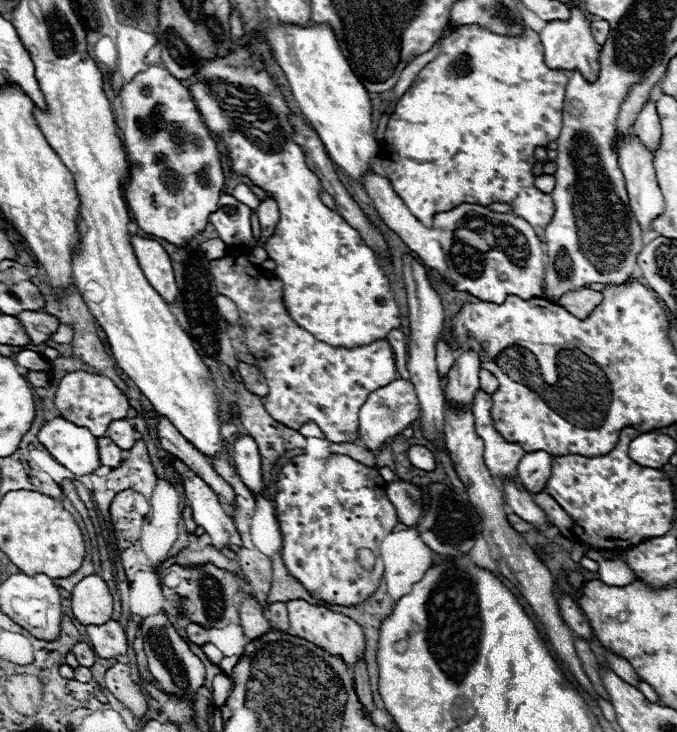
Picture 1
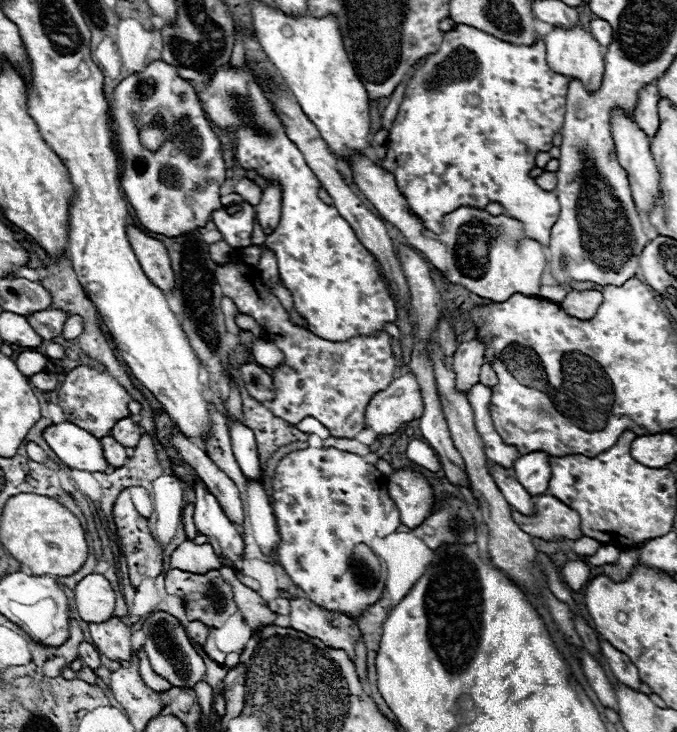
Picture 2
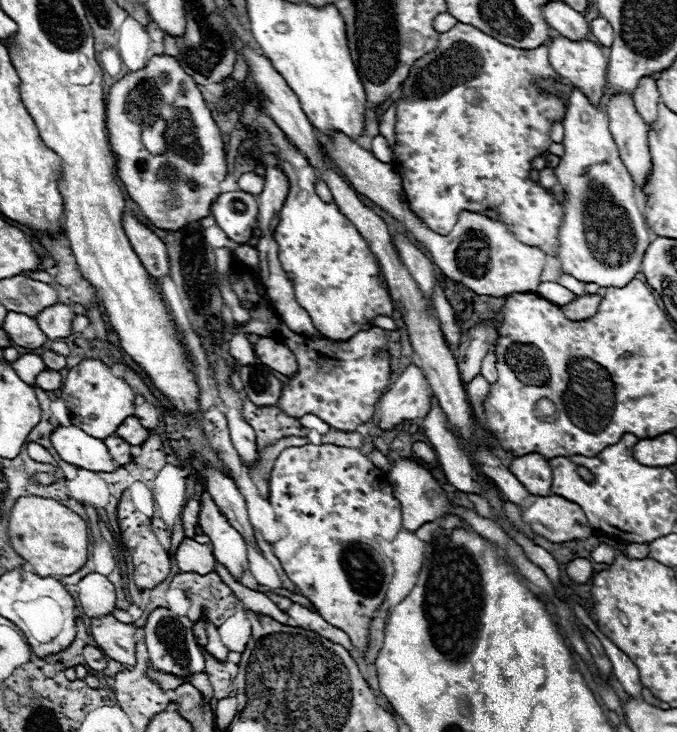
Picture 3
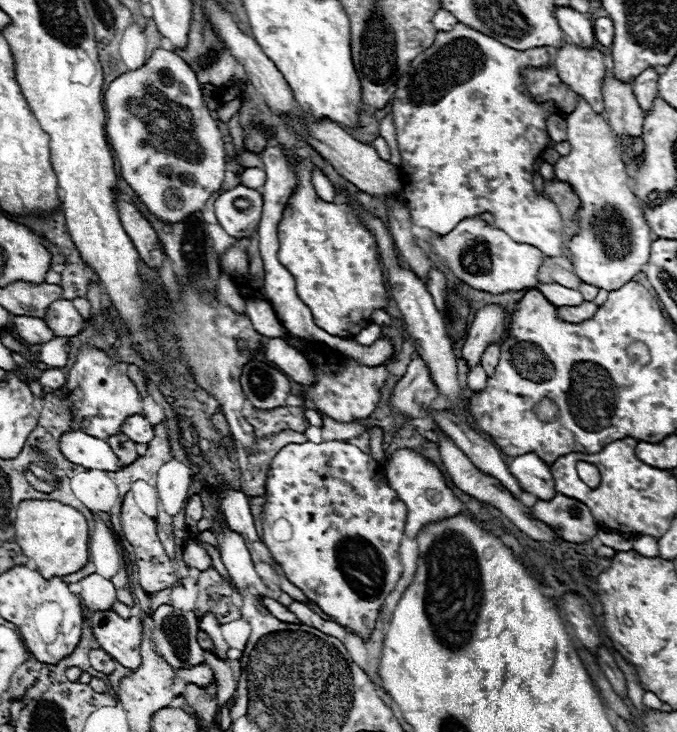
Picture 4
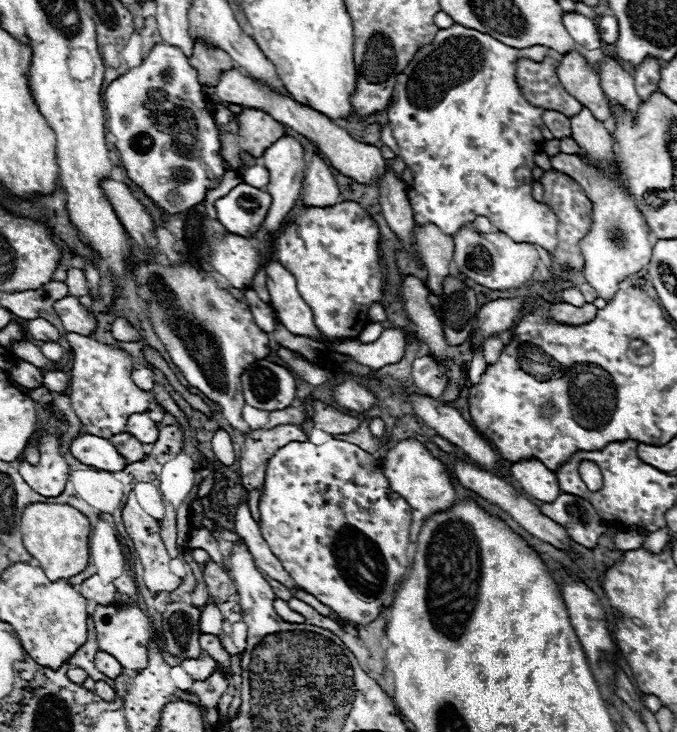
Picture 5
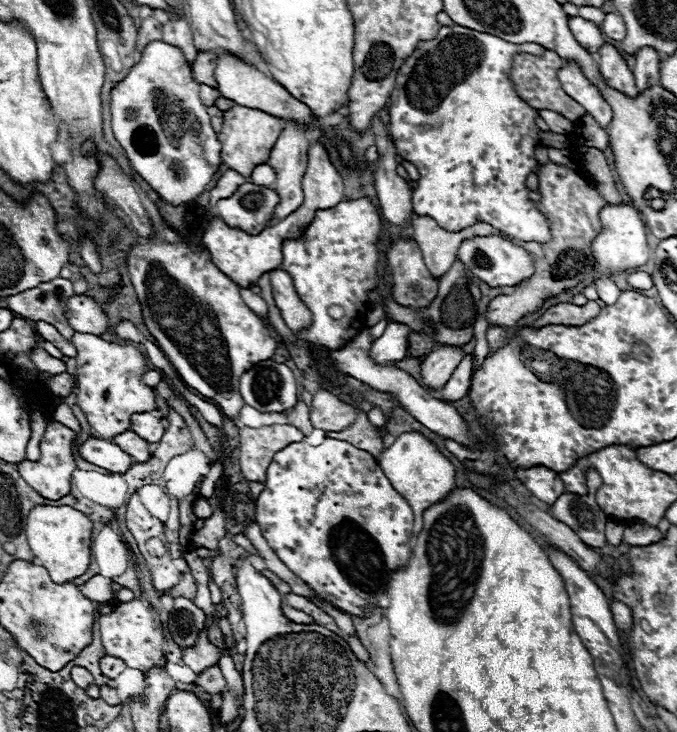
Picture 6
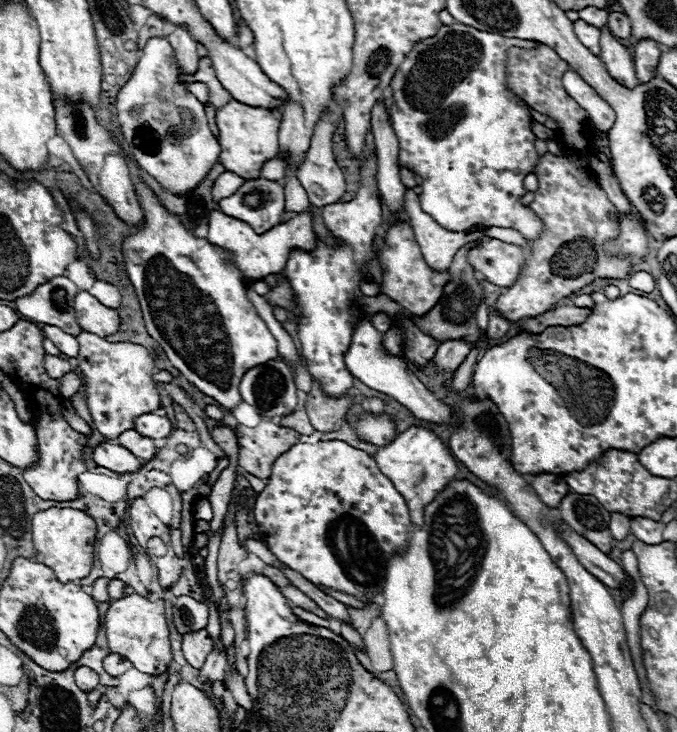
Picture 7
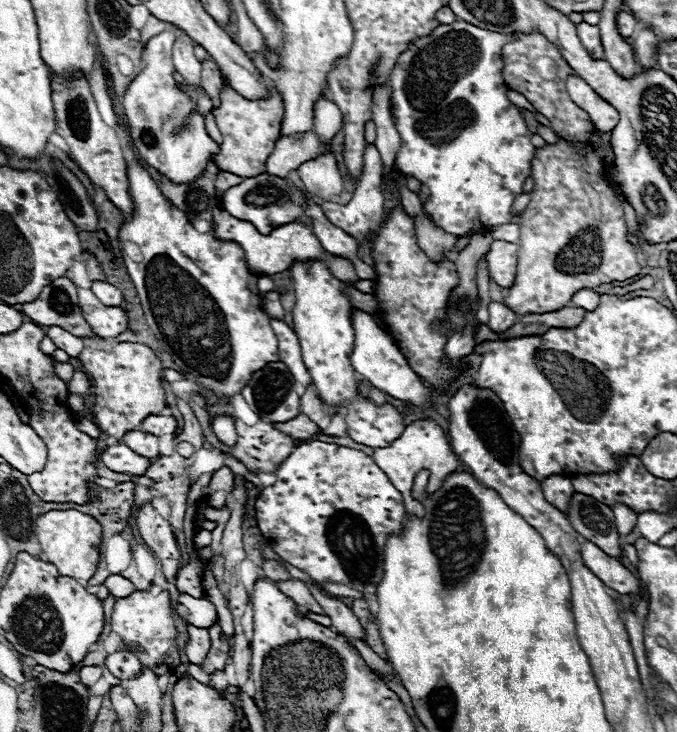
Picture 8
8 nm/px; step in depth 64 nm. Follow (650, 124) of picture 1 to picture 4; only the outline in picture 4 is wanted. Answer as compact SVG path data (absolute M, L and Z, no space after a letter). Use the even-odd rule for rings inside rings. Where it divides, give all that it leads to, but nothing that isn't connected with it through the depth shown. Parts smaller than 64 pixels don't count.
M648 68L644 70L636 80L634 80L634 92L636 92L636 102L640 104L642 112L648 114L652 110L652 104L654 100L658 98L658 74L654 72L654 68Z

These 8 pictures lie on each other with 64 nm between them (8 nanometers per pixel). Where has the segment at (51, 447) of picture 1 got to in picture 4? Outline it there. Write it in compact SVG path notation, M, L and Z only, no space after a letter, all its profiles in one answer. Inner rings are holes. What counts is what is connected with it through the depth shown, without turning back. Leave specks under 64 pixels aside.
M70 430L60 436L60 452L68 462L88 470L116 472L122 468L120 460L104 440L88 436L80 430Z

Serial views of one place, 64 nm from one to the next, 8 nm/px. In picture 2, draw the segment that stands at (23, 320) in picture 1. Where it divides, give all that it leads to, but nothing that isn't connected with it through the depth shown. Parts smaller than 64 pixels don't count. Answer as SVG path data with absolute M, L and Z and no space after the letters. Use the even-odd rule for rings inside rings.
M40 310L28 316L28 324L36 328L36 334L42 340L52 340L60 336L64 322L66 322L66 314L60 310Z

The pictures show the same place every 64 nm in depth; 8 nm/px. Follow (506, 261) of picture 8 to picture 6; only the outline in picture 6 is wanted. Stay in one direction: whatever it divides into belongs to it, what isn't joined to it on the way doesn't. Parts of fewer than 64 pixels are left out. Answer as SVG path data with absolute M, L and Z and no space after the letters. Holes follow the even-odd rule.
M474 236L464 240L458 248L458 260L464 264L464 268L468 268L468 272L472 272L474 278L486 282L492 288L516 286L534 272L532 254L502 236Z

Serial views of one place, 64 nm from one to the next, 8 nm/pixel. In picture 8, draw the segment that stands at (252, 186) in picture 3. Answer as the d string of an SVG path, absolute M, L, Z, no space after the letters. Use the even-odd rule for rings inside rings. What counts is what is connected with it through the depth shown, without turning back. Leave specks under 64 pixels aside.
M314 132L304 134L304 138L280 138L272 156L266 160L266 172L270 176L288 176L304 160L320 154L320 142Z

